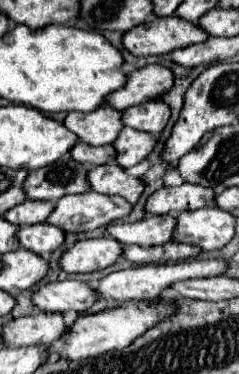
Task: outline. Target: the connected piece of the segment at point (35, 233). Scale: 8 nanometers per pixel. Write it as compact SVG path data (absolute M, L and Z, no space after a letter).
M50 224L20 226L16 236L18 236L18 242L22 248L26 248L42 258L48 258L64 242L64 232Z

